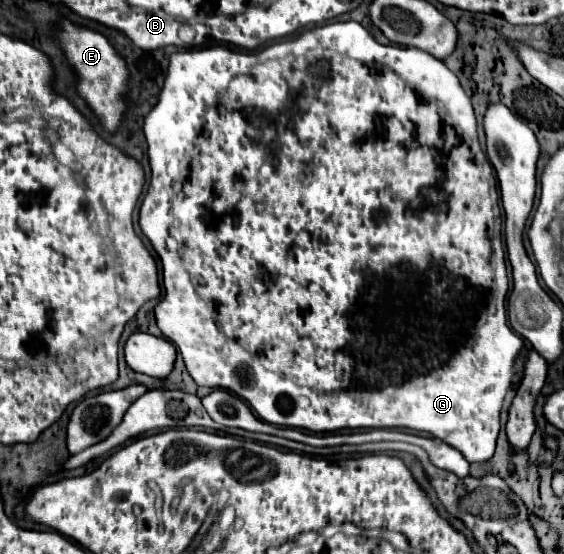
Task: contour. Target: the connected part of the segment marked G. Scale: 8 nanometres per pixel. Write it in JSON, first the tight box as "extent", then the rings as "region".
{"extent":[138,21,524,463],"region":[[[336,21],[328,23],[328,25],[322,25],[322,27],[306,29],[306,31],[298,33],[296,39],[272,43],[258,53],[236,53],[236,51],[230,51],[228,47],[178,51],[170,57],[168,77],[164,81],[164,87],[162,87],[162,93],[160,93],[160,99],[158,99],[156,107],[144,119],[144,137],[146,137],[146,143],[148,143],[150,187],[148,187],[148,191],[144,195],[144,201],[140,205],[138,225],[140,225],[142,235],[152,243],[156,255],[160,257],[162,277],[164,277],[164,293],[162,293],[158,305],[154,307],[154,317],[156,317],[156,325],[162,331],[162,335],[172,345],[176,345],[178,353],[184,359],[186,371],[190,373],[190,377],[198,385],[212,387],[212,389],[218,387],[218,389],[226,389],[226,391],[238,395],[240,399],[244,399],[256,411],[256,415],[262,421],[272,423],[272,425],[280,425],[280,427],[306,429],[306,431],[312,431],[312,433],[332,433],[332,431],[340,431],[340,429],[392,428],[411,432],[422,431],[422,433],[428,433],[432,437],[448,443],[450,447],[458,449],[466,457],[466,461],[470,461],[470,463],[488,461],[494,455],[496,437],[498,437],[498,431],[500,431],[500,407],[502,407],[506,391],[512,385],[514,359],[522,351],[524,343],[508,327],[506,309],[504,309],[504,297],[508,293],[508,277],[505,246],[501,236],[502,207],[497,179],[493,167],[490,167],[485,150],[478,143],[476,116],[472,103],[466,97],[464,89],[460,87],[458,77],[442,61],[438,61],[430,53],[414,49],[414,47],[380,45],[362,25],[356,25],[356,21]]]}

